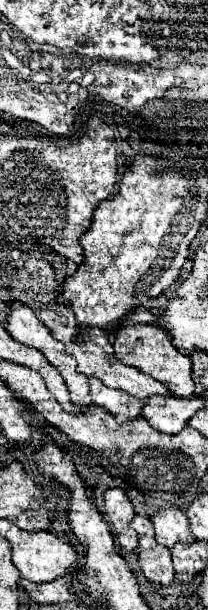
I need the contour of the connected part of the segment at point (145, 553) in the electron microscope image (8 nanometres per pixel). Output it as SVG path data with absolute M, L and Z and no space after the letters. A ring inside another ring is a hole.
M134 516L132 528L138 532L140 544L138 544L138 562L142 574L156 584L168 586L174 580L174 568L172 568L172 558L170 550L160 546L154 540L154 528L150 518L146 516Z

